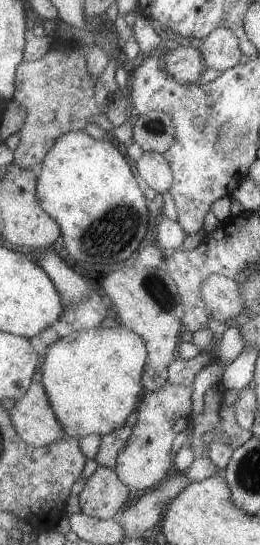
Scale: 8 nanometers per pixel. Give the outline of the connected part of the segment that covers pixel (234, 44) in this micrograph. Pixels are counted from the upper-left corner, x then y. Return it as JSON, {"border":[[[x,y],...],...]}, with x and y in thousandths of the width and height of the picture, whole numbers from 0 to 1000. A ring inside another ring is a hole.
{"border":[[[838,51],[765,86],[792,121],[862,132],[931,110],[927,72],[877,51]]]}

